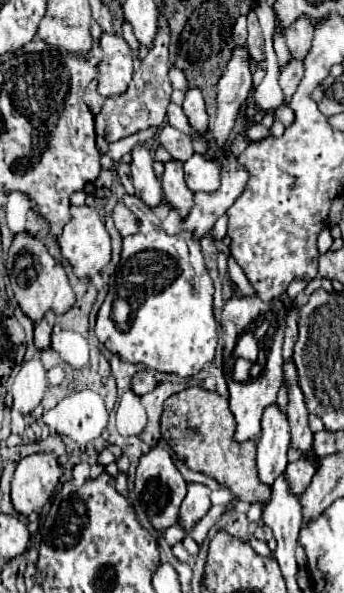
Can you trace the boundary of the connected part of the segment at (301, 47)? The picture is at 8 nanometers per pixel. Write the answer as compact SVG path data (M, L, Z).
M300 18L292 24L292 28L286 34L288 38L288 48L296 60L304 60L308 50L312 48L312 38L314 38L314 28L308 18Z

